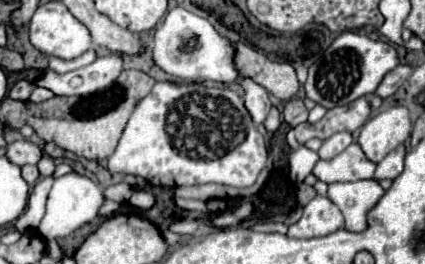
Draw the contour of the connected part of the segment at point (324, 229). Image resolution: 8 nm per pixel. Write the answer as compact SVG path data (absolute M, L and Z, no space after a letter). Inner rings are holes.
M314 197L306 207L304 215L288 227L288 237L320 237L334 233L344 227L340 209L328 197Z

